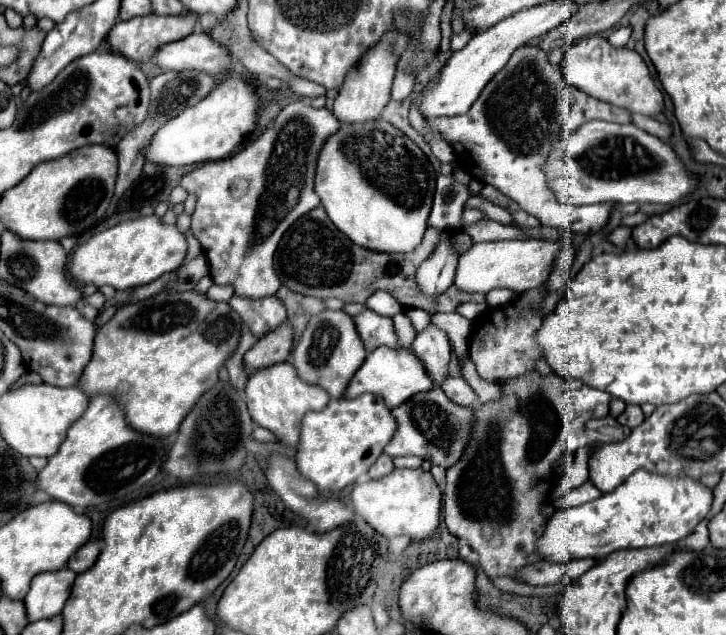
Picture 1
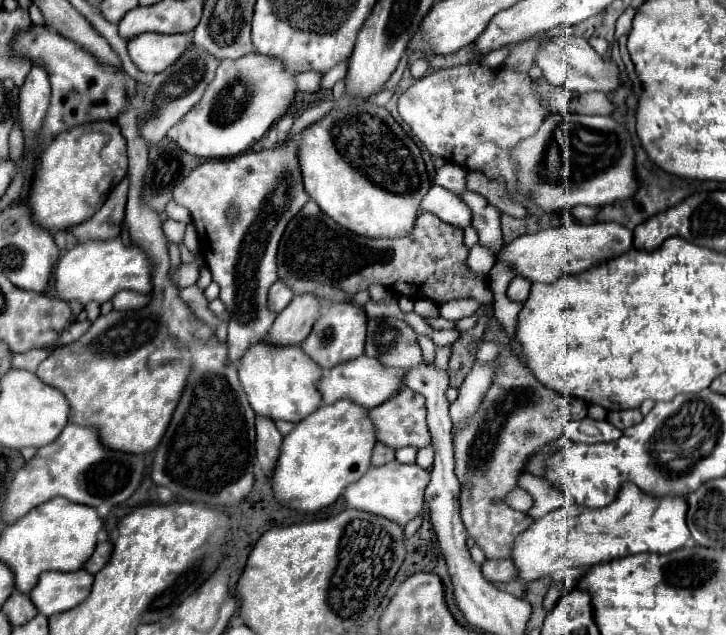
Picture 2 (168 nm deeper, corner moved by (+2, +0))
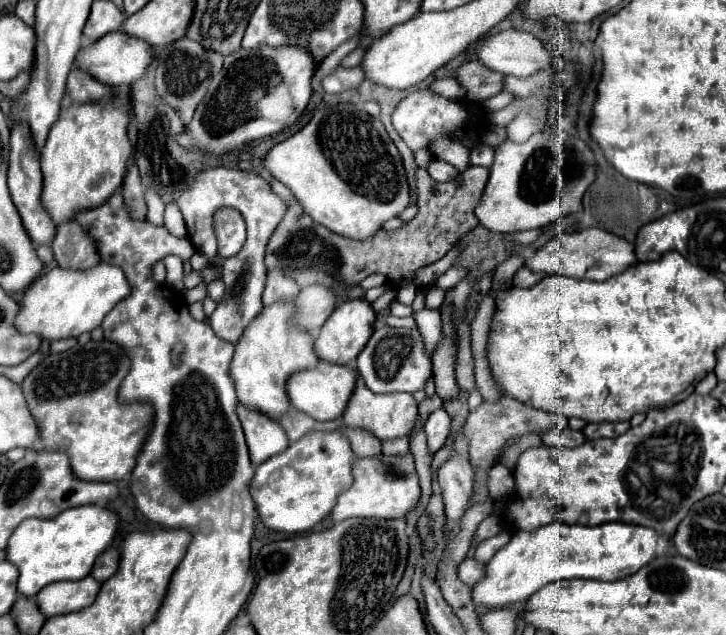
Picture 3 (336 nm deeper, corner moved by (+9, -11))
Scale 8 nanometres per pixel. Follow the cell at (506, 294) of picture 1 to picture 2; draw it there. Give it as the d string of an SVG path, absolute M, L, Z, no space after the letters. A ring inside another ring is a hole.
M514 276L506 290L506 296L514 302L524 302L528 298L528 294L530 294L530 282L522 276Z

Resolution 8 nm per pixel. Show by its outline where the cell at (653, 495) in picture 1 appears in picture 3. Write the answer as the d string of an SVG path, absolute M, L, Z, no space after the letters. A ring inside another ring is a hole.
M553 521L535 531L517 531L511 541L501 547L487 563L485 577L479 579L471 589L471 597L475 605L501 609L529 599L541 587L561 579L625 579L657 555L671 555L671 537L657 535L647 527L627 523L603 523L597 527L585 527Z

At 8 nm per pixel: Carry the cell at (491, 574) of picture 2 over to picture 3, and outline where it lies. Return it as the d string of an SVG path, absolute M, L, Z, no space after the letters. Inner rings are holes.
M465 557L465 559L457 565L457 577L459 577L465 585L469 585L469 587L473 587L473 585L477 583L477 579L481 579L483 573L485 573L485 565L483 565L481 561L477 561L477 559L471 559L471 557Z

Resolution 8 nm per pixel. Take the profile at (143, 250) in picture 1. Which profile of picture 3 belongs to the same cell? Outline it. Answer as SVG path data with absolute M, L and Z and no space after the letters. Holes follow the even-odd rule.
M99 263L89 271L69 271L53 267L39 275L23 293L19 313L15 317L15 329L23 335L39 335L41 339L57 341L91 333L103 323L103 317L129 295L129 283L125 273L117 265Z

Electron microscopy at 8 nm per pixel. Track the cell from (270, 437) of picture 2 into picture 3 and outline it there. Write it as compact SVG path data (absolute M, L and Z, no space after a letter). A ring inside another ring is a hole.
M241 403L237 405L235 411L237 411L237 417L243 425L253 465L261 465L269 457L279 455L281 451L285 451L289 447L287 435L285 435L279 421L271 419L263 411L249 409Z

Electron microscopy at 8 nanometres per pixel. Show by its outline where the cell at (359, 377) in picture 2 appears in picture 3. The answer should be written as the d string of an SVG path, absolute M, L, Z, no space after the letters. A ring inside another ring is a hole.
M319 361L317 367L297 371L287 379L285 391L289 397L289 403L307 415L311 415L317 421L331 421L339 417L345 409L345 403L349 401L355 387L355 371L349 365L337 365L329 361Z

